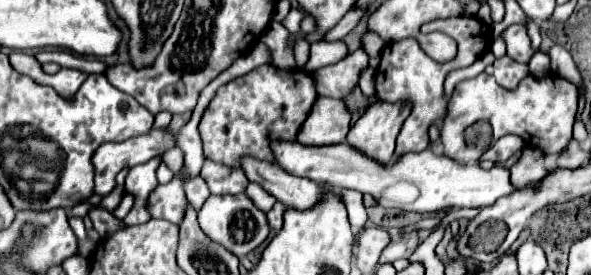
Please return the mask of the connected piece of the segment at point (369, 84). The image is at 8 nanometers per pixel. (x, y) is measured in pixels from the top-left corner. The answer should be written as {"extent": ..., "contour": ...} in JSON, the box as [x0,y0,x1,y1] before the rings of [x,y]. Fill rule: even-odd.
{"extent":[360,68,374,98],"contour":[[[366,68],[364,74],[360,76],[360,90],[366,98],[370,98],[374,94],[374,70]]]}

